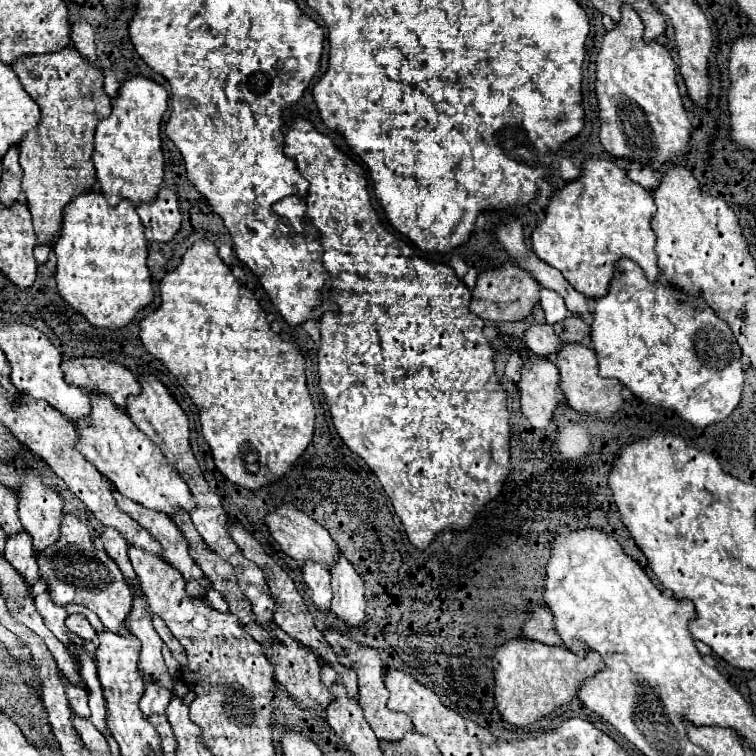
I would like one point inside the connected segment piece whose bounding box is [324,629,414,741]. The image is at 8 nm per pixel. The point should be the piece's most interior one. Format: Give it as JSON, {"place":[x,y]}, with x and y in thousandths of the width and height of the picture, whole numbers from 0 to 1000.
{"place":[515,960]}

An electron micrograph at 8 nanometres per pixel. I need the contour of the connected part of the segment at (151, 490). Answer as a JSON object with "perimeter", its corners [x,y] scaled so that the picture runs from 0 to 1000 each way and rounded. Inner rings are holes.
{"perimeter":[[[116,522],[122,528],[122,549],[119,554],[98,560],[106,570],[101,594],[153,644],[153,649],[185,665],[188,671],[217,679],[222,684],[230,684],[235,676],[254,679],[254,673],[259,673],[259,663],[243,634],[233,626],[230,618],[222,615],[214,597],[201,583],[196,583],[193,575],[175,560],[175,554],[153,536],[148,536],[140,522]]]}

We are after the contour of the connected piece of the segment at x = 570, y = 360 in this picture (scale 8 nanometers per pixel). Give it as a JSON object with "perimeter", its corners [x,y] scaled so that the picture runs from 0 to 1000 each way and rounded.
{"perimeter":[[[743,454],[743,462],[735,470],[733,480],[741,488],[743,517],[749,522],[749,530],[759,544],[780,549],[786,554],[807,554],[810,549],[815,549],[823,541],[823,536],[825,536],[823,507],[815,501],[799,501],[791,496],[788,470],[780,459],[765,456],[765,454]]]}

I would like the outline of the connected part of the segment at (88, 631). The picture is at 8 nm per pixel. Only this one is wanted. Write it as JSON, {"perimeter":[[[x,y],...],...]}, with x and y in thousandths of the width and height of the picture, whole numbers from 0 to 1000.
{"perimeter":[[[90,813],[87,829],[108,845],[116,845],[116,848],[127,845],[127,835],[122,832],[122,827],[116,824],[116,819],[111,813]]]}

